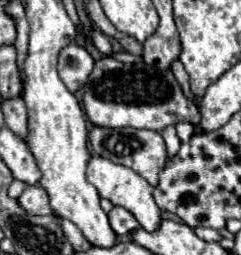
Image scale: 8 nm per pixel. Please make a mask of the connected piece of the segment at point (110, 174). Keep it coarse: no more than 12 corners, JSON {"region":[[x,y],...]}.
{"region":[[91,154],[87,182],[153,232],[161,212],[135,170]]}

